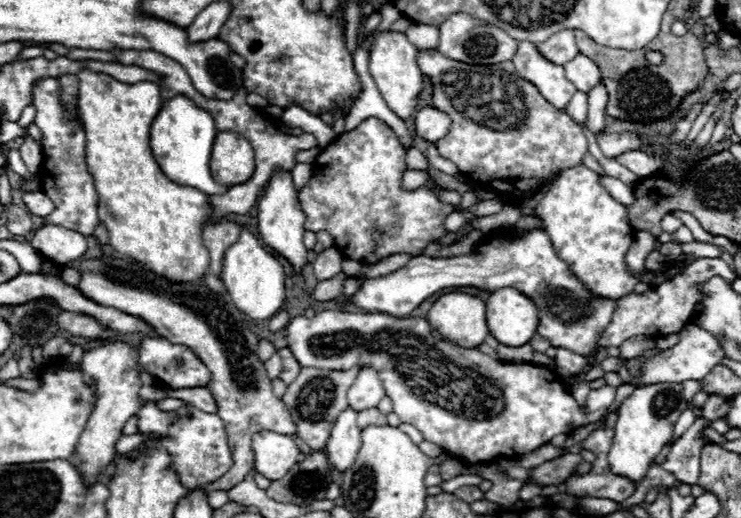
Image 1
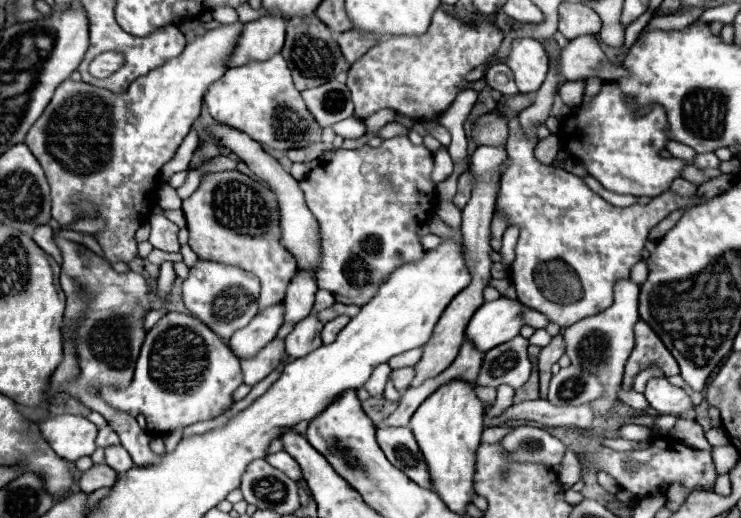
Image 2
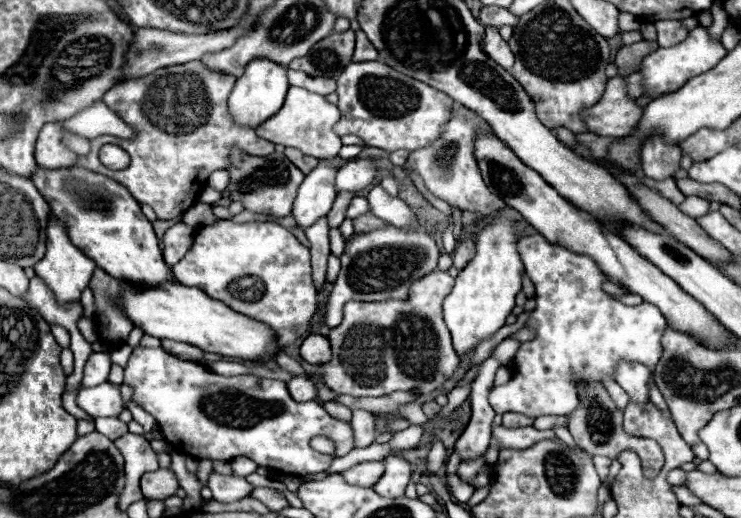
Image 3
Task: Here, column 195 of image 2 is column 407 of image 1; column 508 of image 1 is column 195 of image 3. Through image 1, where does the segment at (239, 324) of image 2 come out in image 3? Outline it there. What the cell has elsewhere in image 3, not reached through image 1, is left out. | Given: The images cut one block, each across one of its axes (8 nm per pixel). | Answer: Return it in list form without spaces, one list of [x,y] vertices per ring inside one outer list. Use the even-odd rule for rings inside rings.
[[[216,220],[214,224],[198,230],[192,248],[180,260],[180,272],[176,272],[176,264],[170,270],[176,282],[200,288],[210,298],[226,302],[232,310],[270,326],[276,334],[280,350],[294,344],[308,330],[310,318],[316,312],[316,288],[312,282],[310,250],[303,246],[290,230],[276,222],[236,224],[232,220]]]

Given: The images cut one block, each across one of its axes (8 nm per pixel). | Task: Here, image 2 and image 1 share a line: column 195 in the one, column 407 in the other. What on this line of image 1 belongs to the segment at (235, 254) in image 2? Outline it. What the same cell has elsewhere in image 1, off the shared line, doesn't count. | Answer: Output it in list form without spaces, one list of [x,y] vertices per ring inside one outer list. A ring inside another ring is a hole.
[[[380,118],[364,120],[356,130],[334,138],[314,158],[312,178],[298,192],[306,214],[304,228],[330,232],[344,258],[354,258],[364,264],[398,252],[422,254],[430,240],[446,232],[444,218],[452,208],[438,202],[426,188],[404,192],[400,188],[404,170],[404,148],[392,128]]]

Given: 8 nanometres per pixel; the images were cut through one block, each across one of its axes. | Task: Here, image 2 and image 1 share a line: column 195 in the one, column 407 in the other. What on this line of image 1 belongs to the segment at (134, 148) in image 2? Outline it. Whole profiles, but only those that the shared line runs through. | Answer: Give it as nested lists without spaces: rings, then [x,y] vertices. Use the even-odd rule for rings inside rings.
[[[402,32],[380,34],[370,50],[370,74],[382,98],[386,100],[388,108],[402,120],[408,120],[414,116],[416,106],[418,106],[418,96],[424,90],[424,74],[418,68],[416,56],[418,56],[416,46],[410,44]]]

